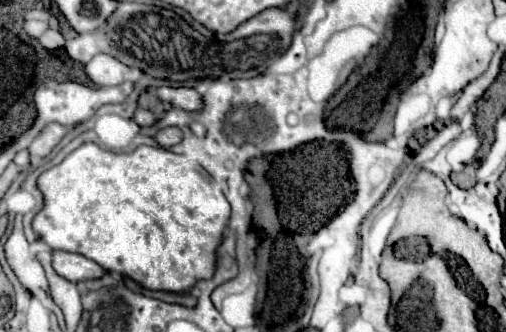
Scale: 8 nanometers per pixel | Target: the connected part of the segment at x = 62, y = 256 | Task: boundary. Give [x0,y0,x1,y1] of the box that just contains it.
[53,251,105,283]

